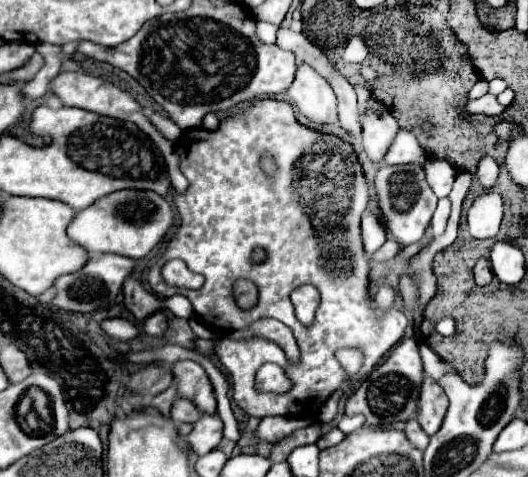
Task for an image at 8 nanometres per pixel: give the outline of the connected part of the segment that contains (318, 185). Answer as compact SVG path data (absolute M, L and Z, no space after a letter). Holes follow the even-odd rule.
M267 98L267 100L253 102L249 108L241 110L239 114L225 116L215 132L207 132L203 128L183 132L181 138L175 140L175 150L179 152L181 172L189 180L189 188L183 194L173 192L173 202L181 218L181 224L175 230L173 238L169 240L163 260L159 260L157 266L163 266L163 262L171 258L181 258L183 262L187 262L189 270L205 276L205 284L199 290L173 288L173 286L163 284L159 268L151 268L147 274L147 284L151 286L153 294L159 298L169 298L173 294L187 296L198 318L209 322L209 327L217 330L219 334L224 331L226 334L234 330L243 330L259 318L275 318L293 330L293 336L301 350L301 362L297 366L291 366L285 358L285 352L275 342L265 340L265 338L243 338L243 340L217 338L215 340L215 352L217 352L219 362L231 376L233 396L235 396L237 406L255 418L287 416L291 406L307 404L313 400L319 404L325 404L345 382L347 382L347 392L351 392L361 380L347 380L347 372L337 362L335 350L339 348L361 350L365 358L363 378L367 378L373 372L373 368L403 338L405 328L409 324L409 318L397 306L391 306L389 310L385 310L385 316L377 314L373 306L373 296L369 296L371 266L363 250L361 216L371 196L369 196L369 186L367 186L363 168L359 164L357 152L353 150L353 144L345 142L343 138L335 134L323 134L301 124L295 118L293 106L289 102ZM263 154L271 156L275 162L273 176L267 176L261 168ZM257 248L265 250L263 262L255 262L251 258ZM241 278L257 286L259 290L257 310L243 310L237 306L235 296L233 296L233 282ZM301 284L313 284L321 294L321 306L317 308L315 322L311 324L311 328L299 326L293 314L291 298L289 298L291 292ZM267 362L277 364L285 370L287 378L293 382L293 388L289 392L285 394L257 392L255 376L257 376L259 366Z

